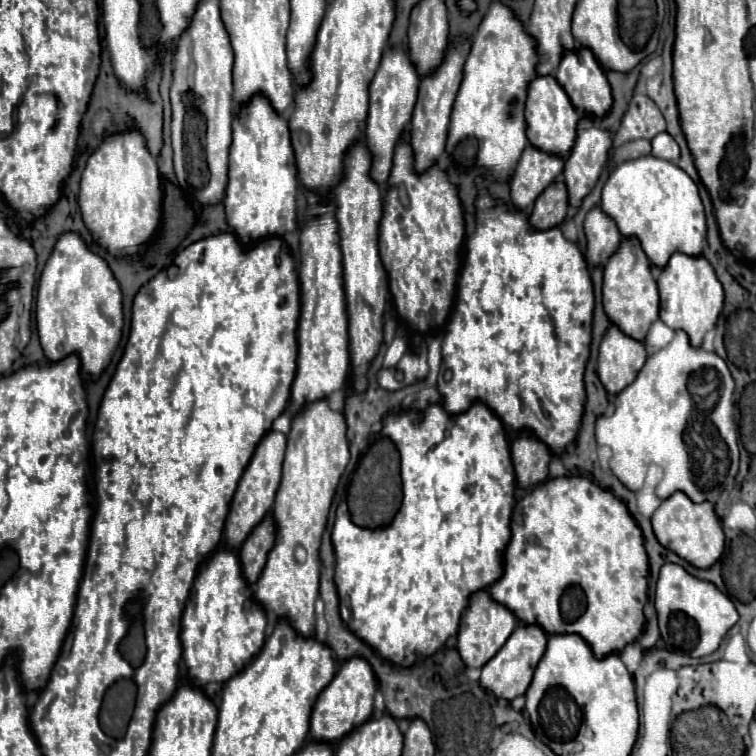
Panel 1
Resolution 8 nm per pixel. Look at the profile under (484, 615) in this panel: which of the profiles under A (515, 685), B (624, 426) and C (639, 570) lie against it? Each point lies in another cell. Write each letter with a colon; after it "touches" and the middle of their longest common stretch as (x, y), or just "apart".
A: touches (499, 648)
B: apart
C: touches (503, 604)

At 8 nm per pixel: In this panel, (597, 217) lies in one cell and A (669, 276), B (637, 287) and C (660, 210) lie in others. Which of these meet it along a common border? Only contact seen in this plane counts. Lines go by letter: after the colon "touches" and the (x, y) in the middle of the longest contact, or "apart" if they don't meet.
A: apart
B: touches (613, 252)
C: touches (612, 218)

